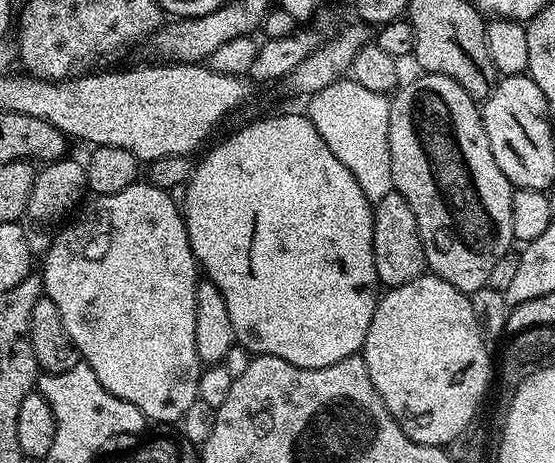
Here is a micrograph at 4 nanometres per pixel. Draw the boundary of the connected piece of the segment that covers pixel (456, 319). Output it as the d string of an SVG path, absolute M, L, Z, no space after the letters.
M425 274L397 288L388 288L385 293L385 296L383 293L376 301L374 318L370 318L370 330L366 330L366 338L364 339L362 349L362 355L370 382L378 394L378 398L384 403L386 410L394 417L400 429L404 431L410 439L419 444L447 446L452 443L452 439L454 439L455 436L462 434L462 430L467 424L471 424L477 419L476 407L479 406L480 399L487 394L488 383L494 380L494 360L493 357L492 360L488 357L489 345L479 330L469 297L465 295L465 293L459 292L454 286L450 286L450 282L446 282L442 278L431 274Z

